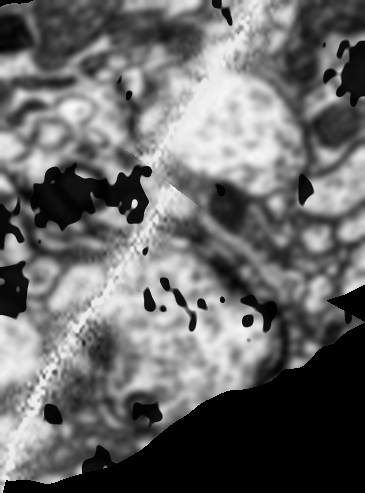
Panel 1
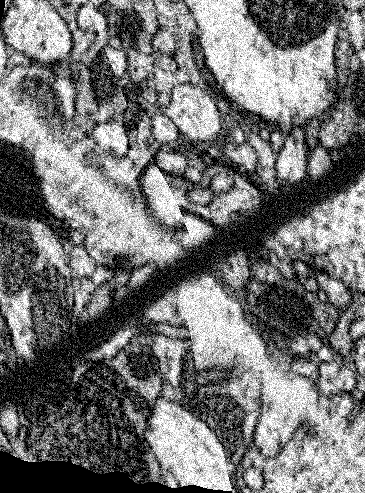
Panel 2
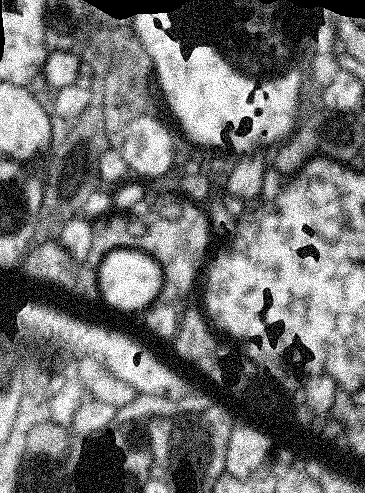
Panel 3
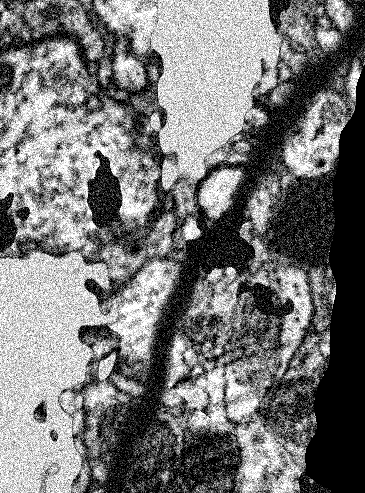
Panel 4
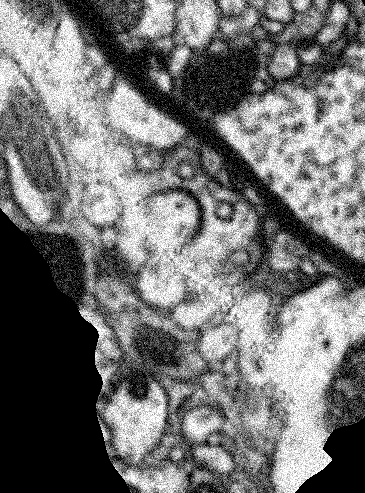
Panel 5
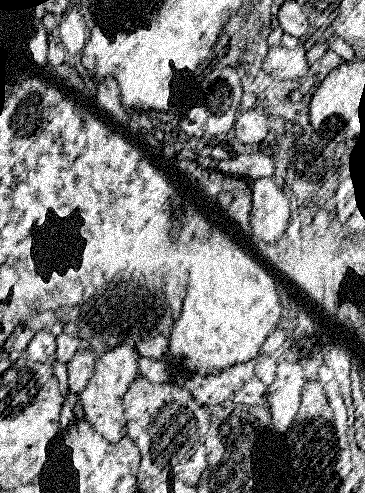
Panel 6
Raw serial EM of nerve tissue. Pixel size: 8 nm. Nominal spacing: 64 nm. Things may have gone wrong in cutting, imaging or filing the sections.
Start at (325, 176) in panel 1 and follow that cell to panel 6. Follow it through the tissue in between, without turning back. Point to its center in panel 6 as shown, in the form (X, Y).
(116, 370)

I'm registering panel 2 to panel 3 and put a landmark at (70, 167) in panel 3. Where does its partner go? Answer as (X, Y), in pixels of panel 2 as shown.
(100, 77)

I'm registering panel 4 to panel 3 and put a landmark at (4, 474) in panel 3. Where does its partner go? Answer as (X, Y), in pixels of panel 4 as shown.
(253, 466)

